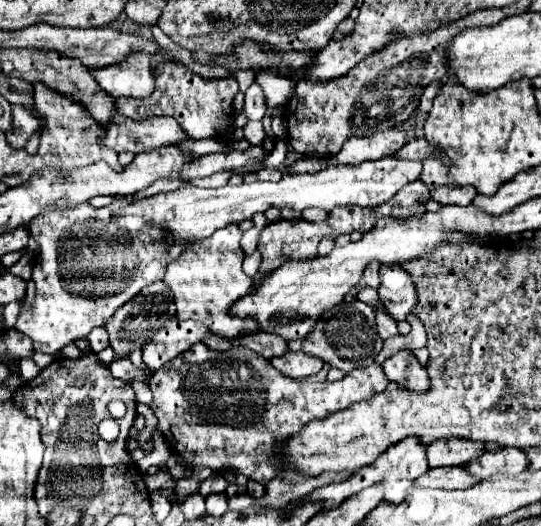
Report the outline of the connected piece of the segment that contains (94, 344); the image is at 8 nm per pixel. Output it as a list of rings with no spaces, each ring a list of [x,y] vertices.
[[[95,327],[95,329],[89,333],[87,341],[89,341],[89,347],[91,347],[95,353],[99,353],[99,351],[103,351],[103,349],[109,345],[109,335],[107,335],[105,327]]]

